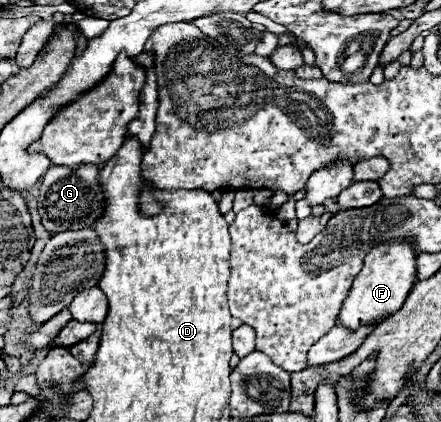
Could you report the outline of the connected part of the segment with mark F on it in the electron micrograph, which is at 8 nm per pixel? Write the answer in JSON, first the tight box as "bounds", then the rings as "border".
{"bounds":[338,240,418,328],"border":[[[392,240],[374,246],[364,258],[364,268],[354,278],[352,290],[342,304],[338,322],[348,328],[358,328],[360,324],[382,320],[400,310],[416,284],[416,256],[418,254],[414,252],[414,244],[410,240]]]}

